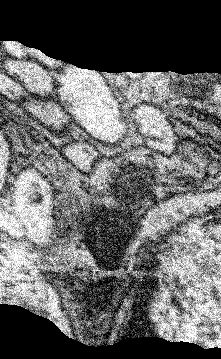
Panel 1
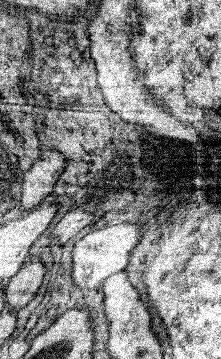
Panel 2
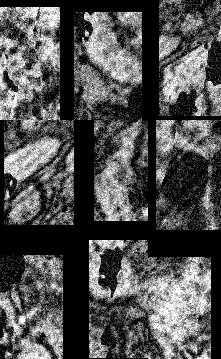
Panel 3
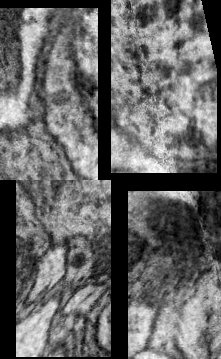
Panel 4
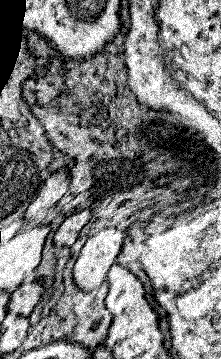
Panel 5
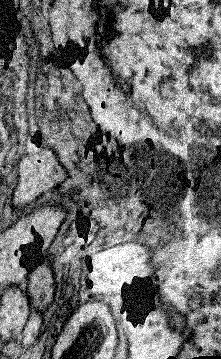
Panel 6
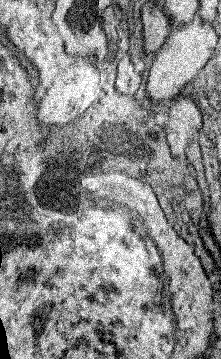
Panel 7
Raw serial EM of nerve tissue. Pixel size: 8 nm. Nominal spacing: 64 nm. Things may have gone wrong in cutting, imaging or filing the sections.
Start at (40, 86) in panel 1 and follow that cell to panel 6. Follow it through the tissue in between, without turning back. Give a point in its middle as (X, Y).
(13, 317)

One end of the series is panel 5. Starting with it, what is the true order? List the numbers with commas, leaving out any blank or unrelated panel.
5, 4, 2, 3, 6, 7, 1

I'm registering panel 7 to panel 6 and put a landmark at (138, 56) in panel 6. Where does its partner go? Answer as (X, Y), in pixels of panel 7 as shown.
(122, 255)

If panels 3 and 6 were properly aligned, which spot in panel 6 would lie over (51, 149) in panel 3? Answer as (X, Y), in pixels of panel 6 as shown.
(50, 230)

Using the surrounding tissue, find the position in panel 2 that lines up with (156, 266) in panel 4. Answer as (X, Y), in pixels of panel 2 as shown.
(143, 199)

